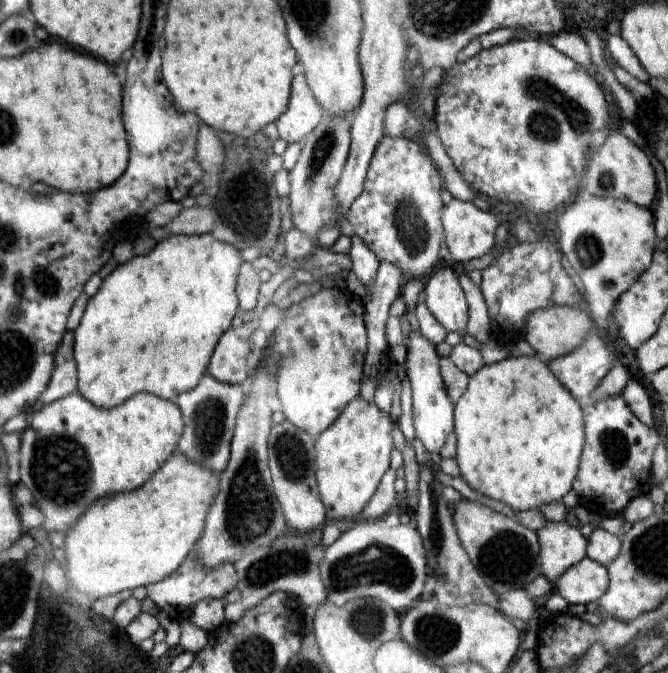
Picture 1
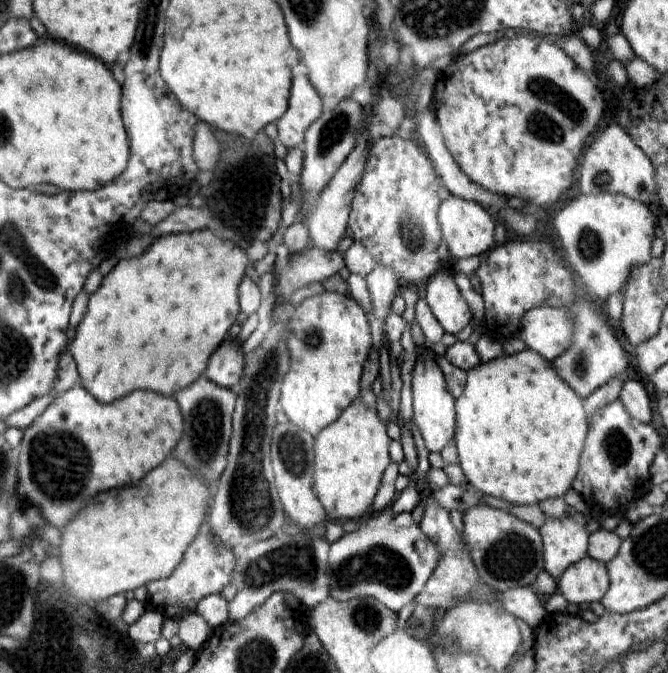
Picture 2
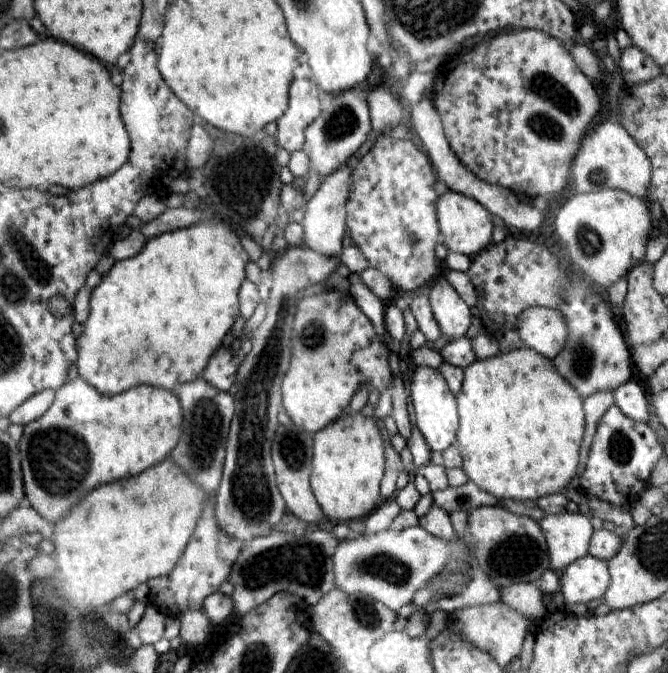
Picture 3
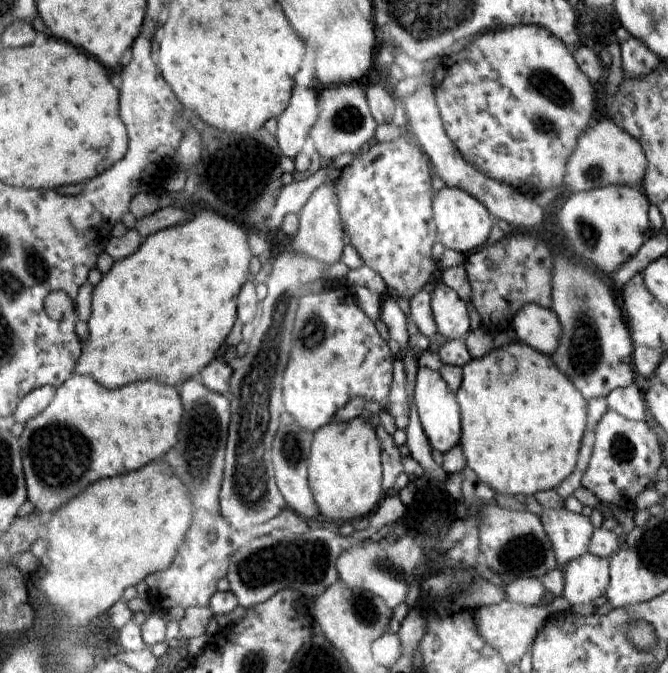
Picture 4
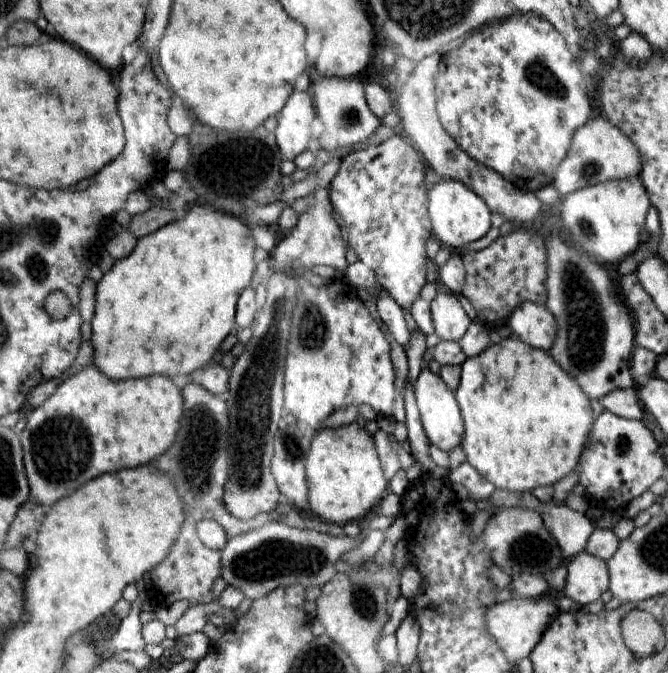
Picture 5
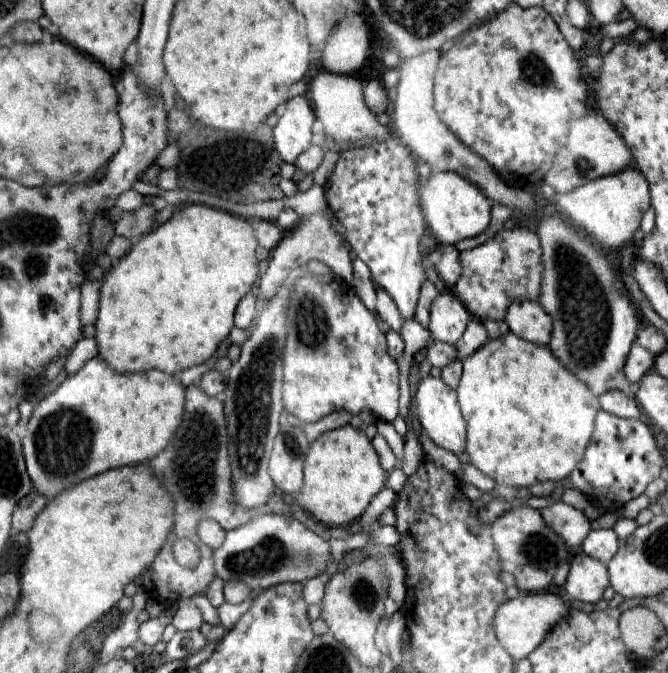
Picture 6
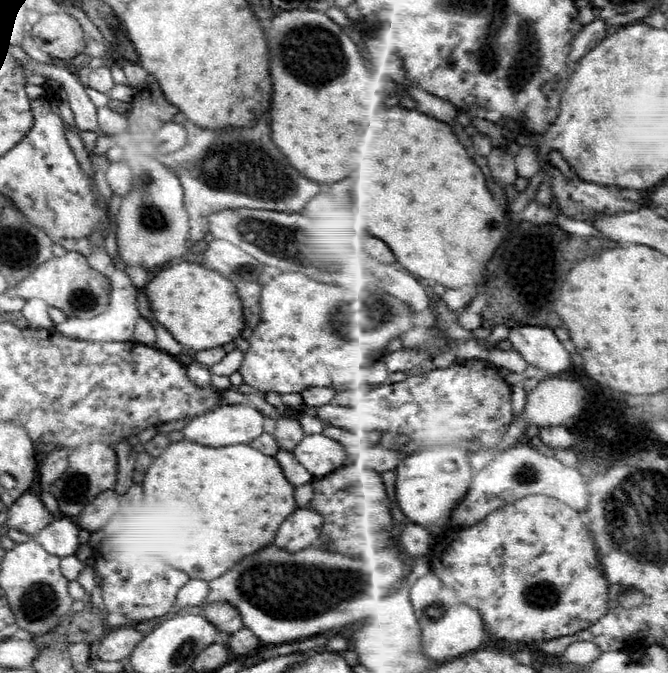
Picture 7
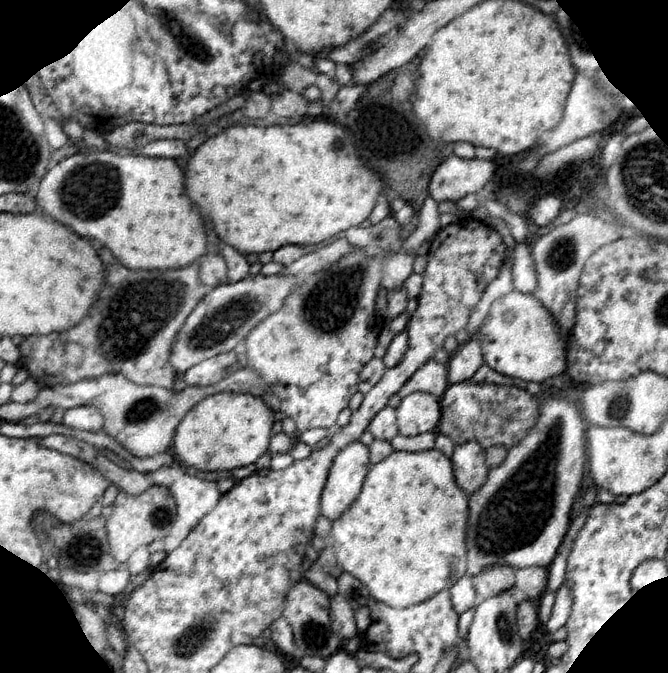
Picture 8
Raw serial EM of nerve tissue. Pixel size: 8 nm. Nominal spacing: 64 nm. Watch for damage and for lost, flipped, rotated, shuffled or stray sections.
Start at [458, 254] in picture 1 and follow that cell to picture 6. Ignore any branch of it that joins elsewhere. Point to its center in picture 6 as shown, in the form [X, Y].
[456, 210]

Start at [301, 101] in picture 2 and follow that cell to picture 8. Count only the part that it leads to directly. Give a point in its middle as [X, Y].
[454, 178]

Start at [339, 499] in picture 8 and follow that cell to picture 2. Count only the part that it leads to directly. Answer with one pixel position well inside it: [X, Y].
[434, 406]

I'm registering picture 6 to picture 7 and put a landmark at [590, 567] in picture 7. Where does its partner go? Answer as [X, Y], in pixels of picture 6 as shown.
[489, 26]

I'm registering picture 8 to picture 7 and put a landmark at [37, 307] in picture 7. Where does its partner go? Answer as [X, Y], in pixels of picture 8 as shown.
[138, 562]

